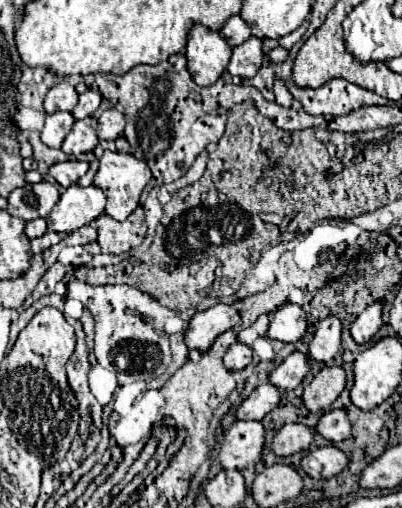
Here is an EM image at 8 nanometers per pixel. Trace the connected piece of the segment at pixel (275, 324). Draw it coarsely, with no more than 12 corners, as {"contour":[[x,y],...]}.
{"contour":[[285,302],[273,314],[267,336],[289,344],[307,330],[301,306]]}

